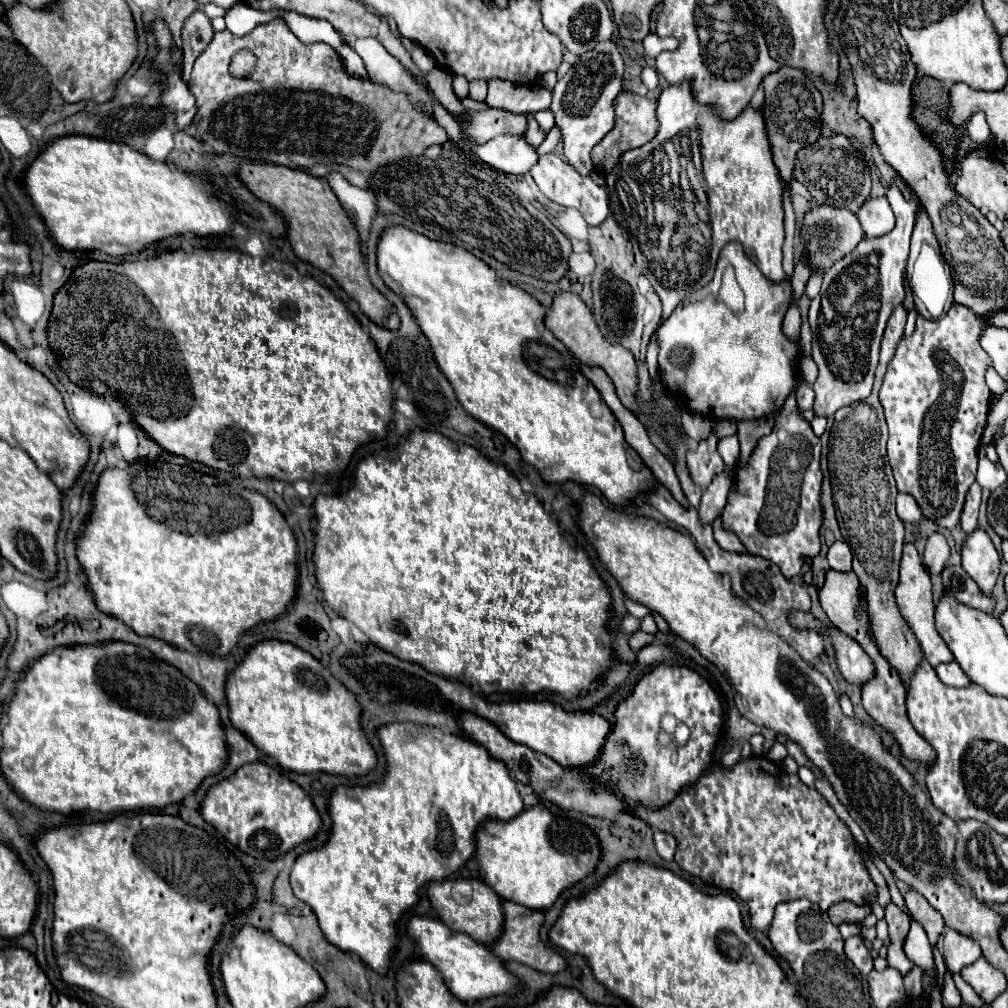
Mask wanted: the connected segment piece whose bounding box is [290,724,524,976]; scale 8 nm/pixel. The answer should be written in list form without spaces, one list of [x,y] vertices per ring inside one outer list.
[[[388,724],[388,726],[382,726],[378,730],[378,738],[380,738],[380,742],[382,742],[382,746],[386,750],[386,760],[388,760],[386,778],[380,784],[376,784],[376,786],[368,786],[368,788],[362,788],[362,786],[338,786],[332,792],[332,796],[330,796],[330,816],[332,816],[332,834],[330,834],[330,840],[328,840],[326,846],[322,846],[318,850],[304,852],[302,856],[298,856],[298,860],[294,864],[294,870],[290,874],[290,884],[292,884],[294,894],[302,902],[306,902],[308,906],[312,906],[312,910],[316,912],[320,928],[322,928],[324,936],[328,938],[328,942],[332,942],[342,952],[356,954],[374,972],[386,976],[390,960],[392,960],[392,952],[394,952],[394,948],[398,944],[396,922],[400,920],[400,916],[406,910],[410,910],[412,906],[418,904],[422,888],[426,888],[432,880],[442,880],[442,878],[448,876],[448,852],[450,852],[450,874],[454,874],[476,852],[476,832],[478,832],[478,826],[484,824],[486,820],[510,820],[510,818],[514,818],[516,814],[522,812],[524,804],[522,804],[522,798],[520,798],[520,794],[516,790],[516,784],[510,778],[510,772],[504,766],[504,762],[492,758],[484,750],[484,746],[480,746],[480,744],[468,740],[468,738],[446,734],[440,728],[428,728],[428,726],[422,726],[420,732],[418,732],[414,724]]]

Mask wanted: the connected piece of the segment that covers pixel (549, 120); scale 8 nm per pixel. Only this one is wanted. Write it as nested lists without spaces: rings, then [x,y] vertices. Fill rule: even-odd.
[[[538,110],[538,112],[534,114],[534,118],[536,118],[536,122],[540,124],[542,130],[550,130],[550,128],[554,126],[554,116],[552,116],[550,110]]]

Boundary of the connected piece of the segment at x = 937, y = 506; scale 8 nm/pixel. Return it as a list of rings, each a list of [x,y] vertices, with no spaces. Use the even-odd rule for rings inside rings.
[[[952,304],[950,310],[936,320],[918,316],[914,334],[900,340],[880,388],[880,404],[888,424],[886,456],[896,480],[896,488],[898,492],[908,492],[914,496],[926,520],[932,520],[948,530],[960,522],[966,492],[974,484],[978,446],[990,410],[992,392],[984,382],[984,374],[992,362],[978,342],[982,332],[984,322],[962,304]]]

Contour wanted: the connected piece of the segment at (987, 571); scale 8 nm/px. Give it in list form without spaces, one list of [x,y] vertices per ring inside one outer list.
[[[982,528],[966,536],[962,544],[962,566],[984,594],[992,592],[1000,572],[1000,556]]]

